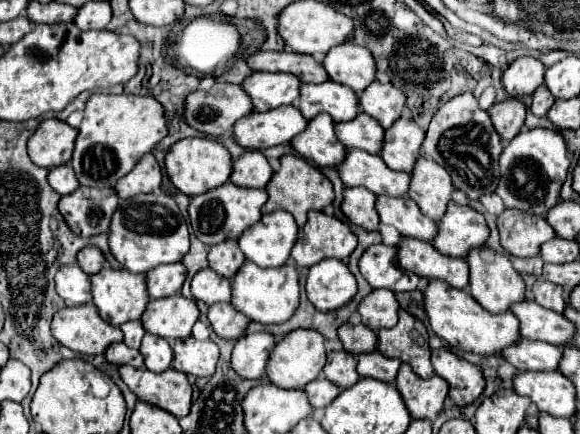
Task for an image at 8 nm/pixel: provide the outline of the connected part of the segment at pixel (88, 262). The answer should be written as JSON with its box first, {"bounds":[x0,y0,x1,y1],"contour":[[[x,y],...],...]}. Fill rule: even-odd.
{"bounds":[77,245,107,275],"contour":[[[87,245],[77,253],[77,263],[87,275],[95,275],[105,267],[107,261],[105,261],[105,255],[97,247]]]}

